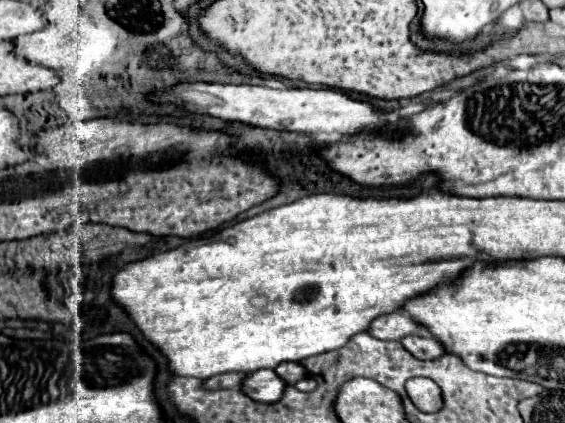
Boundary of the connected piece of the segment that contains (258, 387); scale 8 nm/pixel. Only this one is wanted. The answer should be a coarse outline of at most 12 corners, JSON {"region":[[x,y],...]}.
{"region":[[256,370],[244,378],[248,398],[272,404],[286,384],[274,370]]}

